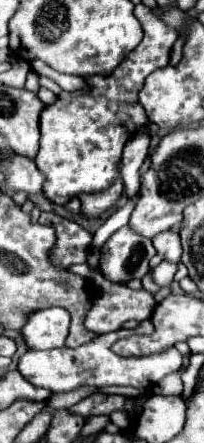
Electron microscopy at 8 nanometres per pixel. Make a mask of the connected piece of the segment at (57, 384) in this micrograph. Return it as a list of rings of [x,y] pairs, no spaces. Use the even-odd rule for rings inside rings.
[[[140,322],[140,326],[134,330],[120,328],[118,332],[98,334],[96,338],[92,338],[90,342],[86,342],[78,348],[68,349],[64,346],[52,350],[29,350],[20,358],[18,370],[34,386],[48,389],[51,392],[74,390],[82,384],[94,384],[94,386],[116,384],[116,386],[132,386],[138,390],[142,390],[142,388],[148,390],[148,388],[156,386],[166,374],[170,374],[182,366],[182,354],[176,348],[166,348],[166,350],[152,354],[152,356],[122,358],[122,356],[116,356],[110,348],[120,338],[128,338],[134,334],[142,336],[142,334],[152,334],[152,332],[154,332],[152,322]],[[65,349],[67,349],[66,356]]]

